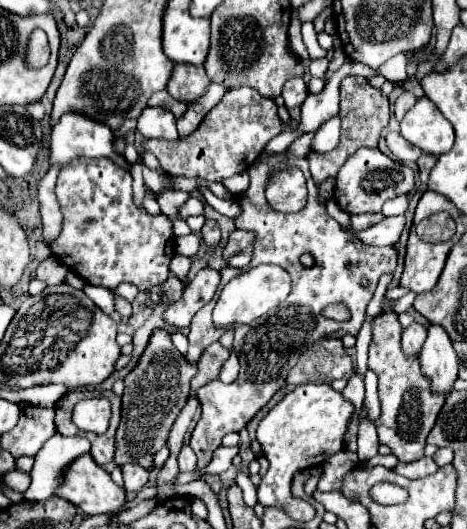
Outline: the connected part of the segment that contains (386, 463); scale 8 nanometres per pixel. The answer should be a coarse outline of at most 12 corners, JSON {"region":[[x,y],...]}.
{"region":[[392,453],[377,454],[362,466],[366,468],[381,465],[393,469],[399,462]]}

